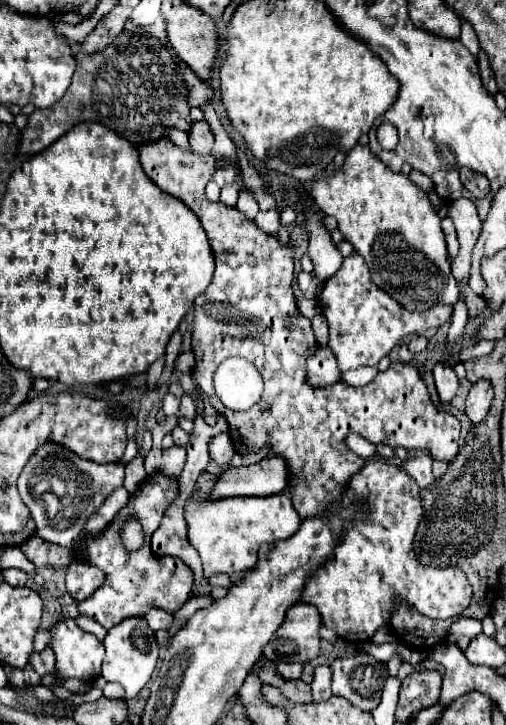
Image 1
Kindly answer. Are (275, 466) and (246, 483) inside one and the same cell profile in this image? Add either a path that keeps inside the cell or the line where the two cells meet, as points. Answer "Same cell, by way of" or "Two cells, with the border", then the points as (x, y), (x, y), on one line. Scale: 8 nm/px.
Same cell, by way of (263, 478)

